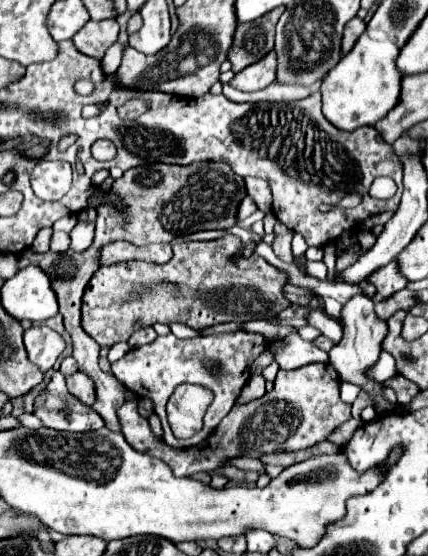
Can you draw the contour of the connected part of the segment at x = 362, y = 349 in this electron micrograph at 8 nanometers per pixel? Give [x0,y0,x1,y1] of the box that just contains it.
[329,294,395,414]

